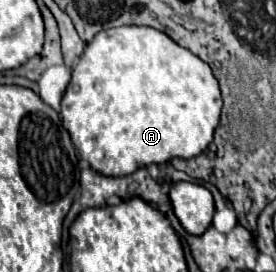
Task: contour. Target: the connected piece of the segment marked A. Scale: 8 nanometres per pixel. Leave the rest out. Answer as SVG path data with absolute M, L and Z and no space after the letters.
M119 26L97 32L73 68L71 82L61 100L61 120L79 156L103 176L127 176L149 164L199 156L213 140L219 114L221 94L209 64L161 30L149 26Z

